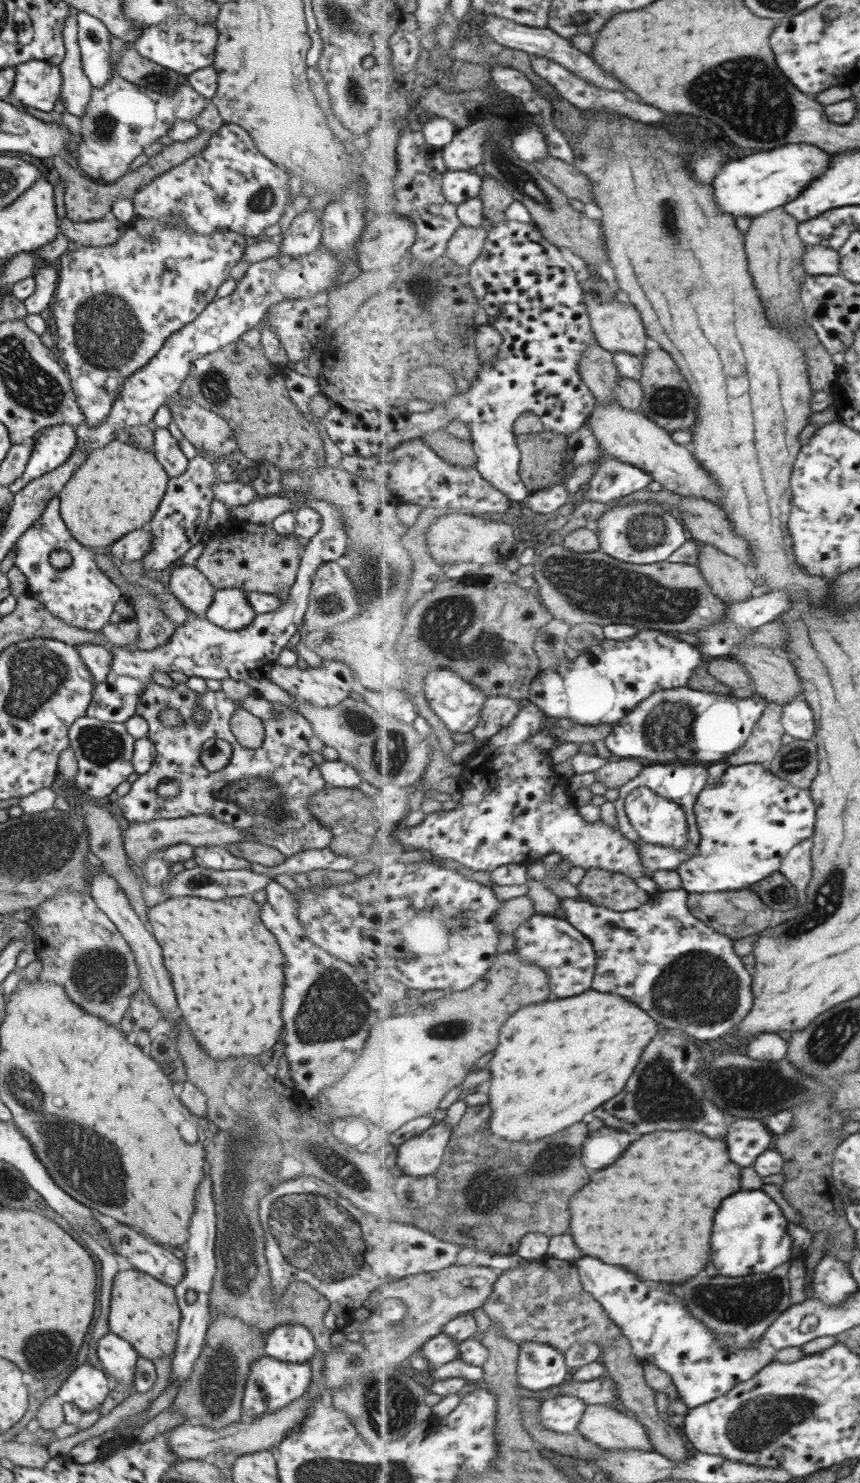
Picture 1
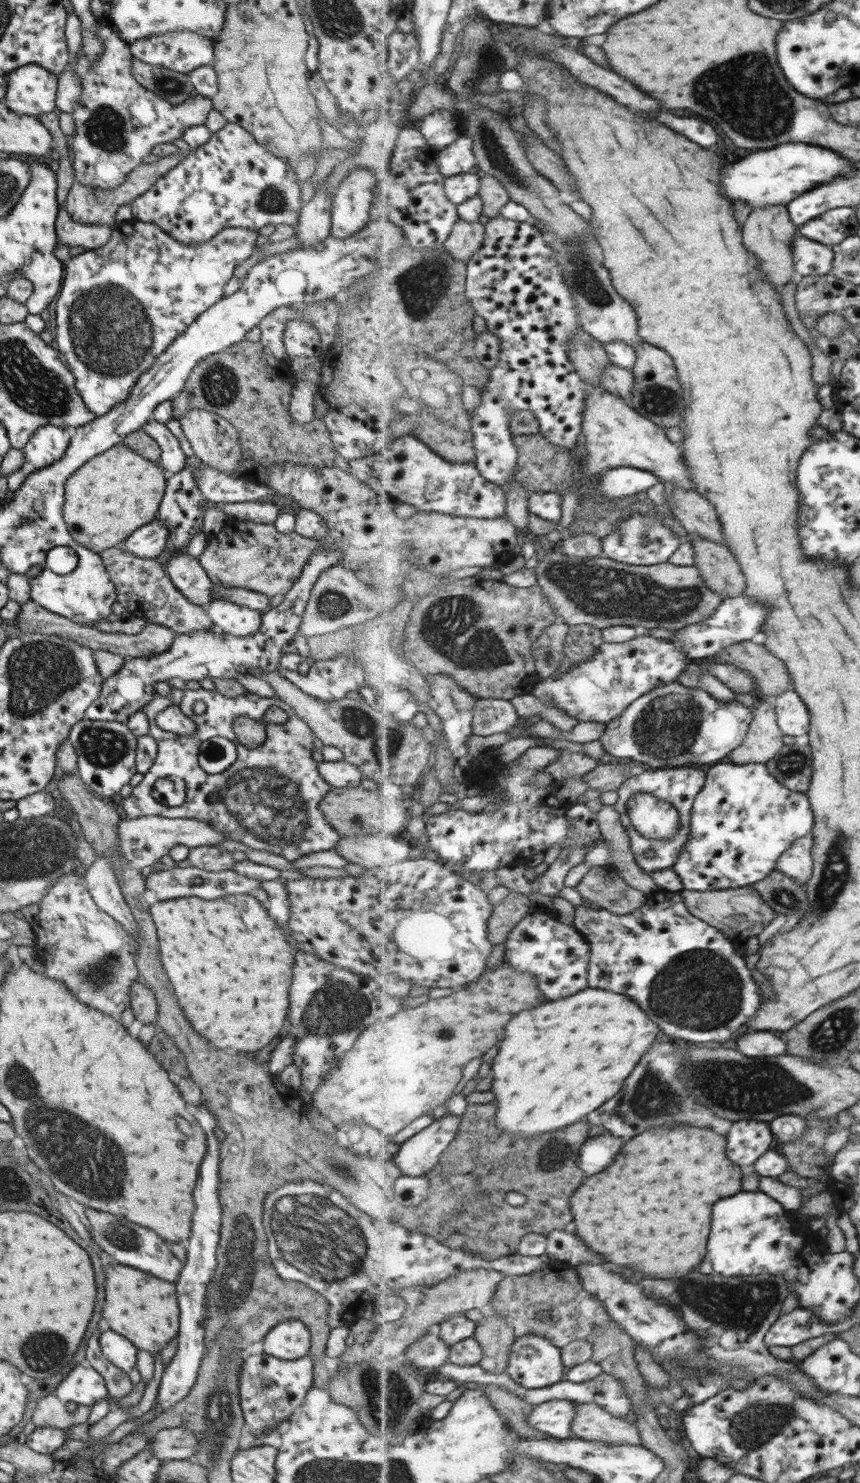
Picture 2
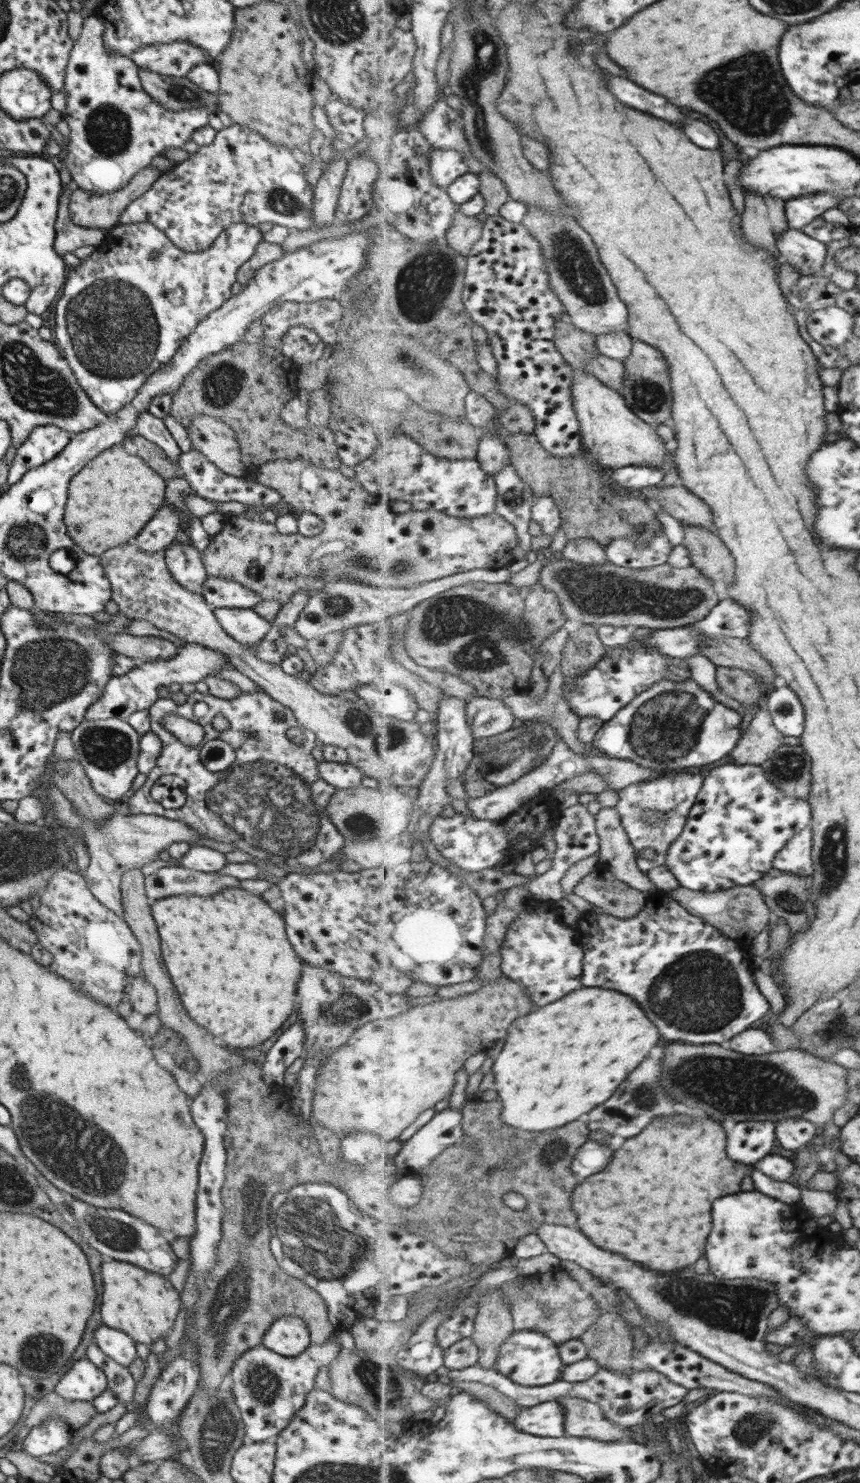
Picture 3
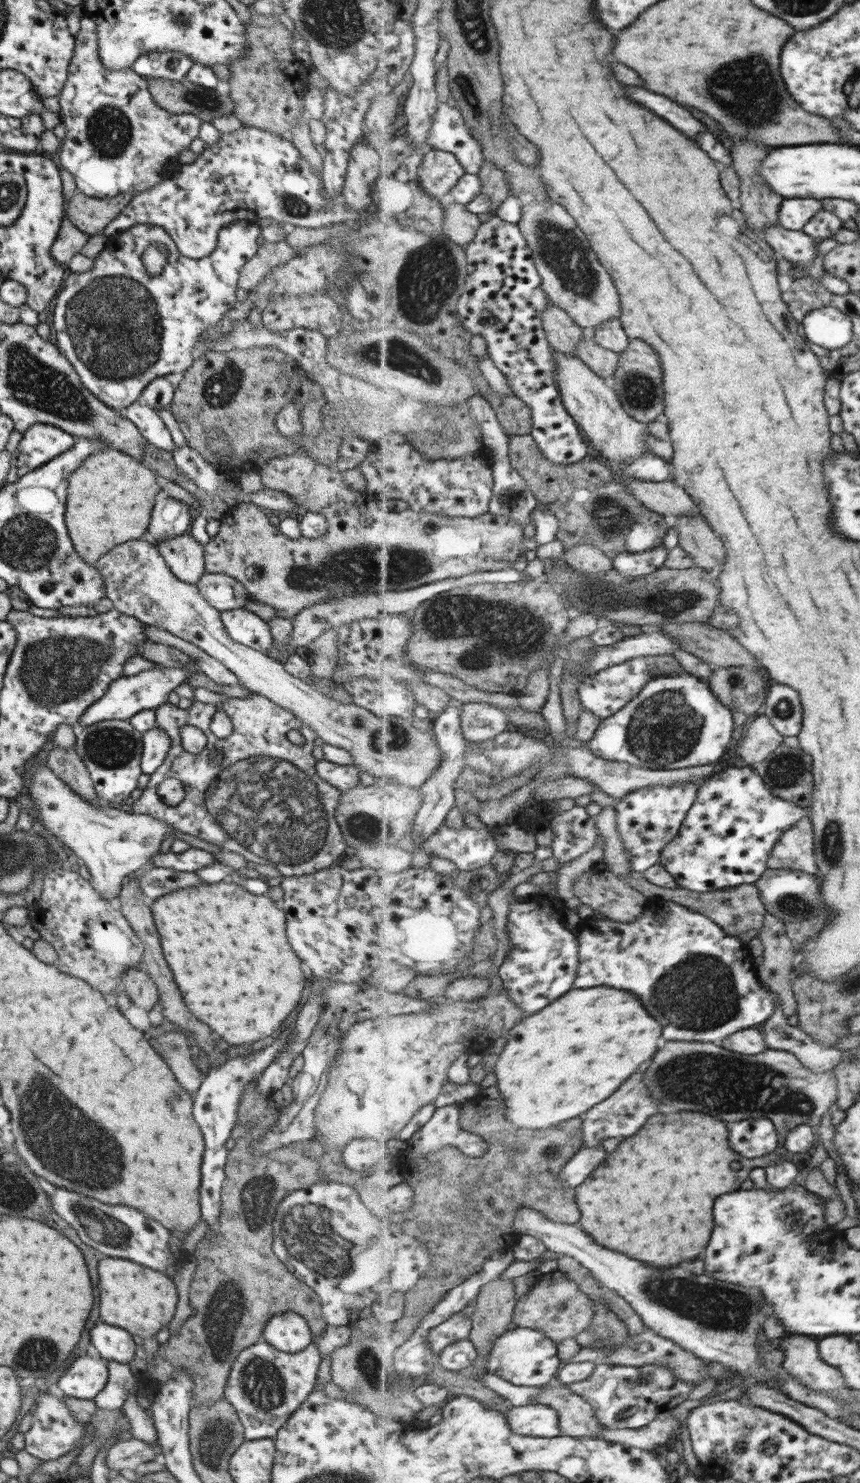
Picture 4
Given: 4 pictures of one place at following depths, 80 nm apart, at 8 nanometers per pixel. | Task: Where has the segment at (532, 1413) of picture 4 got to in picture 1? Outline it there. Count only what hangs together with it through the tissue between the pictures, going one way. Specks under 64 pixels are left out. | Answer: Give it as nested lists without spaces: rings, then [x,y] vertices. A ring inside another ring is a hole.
[[[573,1396],[547,1399],[540,1406],[540,1424],[554,1432],[574,1434],[587,1408],[583,1399]]]

